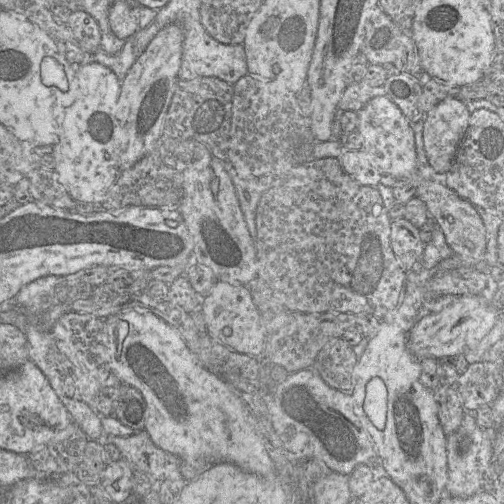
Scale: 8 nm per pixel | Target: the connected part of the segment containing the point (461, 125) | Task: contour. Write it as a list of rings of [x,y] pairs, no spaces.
[[[448,97],[430,110],[424,119],[423,143],[428,163],[444,175],[453,163],[470,118],[464,101]]]

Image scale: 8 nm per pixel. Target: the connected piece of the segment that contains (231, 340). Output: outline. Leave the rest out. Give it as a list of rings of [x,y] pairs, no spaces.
[[[217,281],[210,293],[202,297],[200,311],[208,334],[216,341],[241,354],[262,356],[266,337],[264,321],[246,286]]]

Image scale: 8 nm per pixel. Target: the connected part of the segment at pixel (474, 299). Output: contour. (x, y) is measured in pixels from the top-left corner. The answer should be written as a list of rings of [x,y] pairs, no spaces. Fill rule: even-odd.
[[[482,295],[457,296],[439,312],[416,319],[407,337],[407,346],[417,359],[454,357],[473,349],[493,328],[497,308]]]

